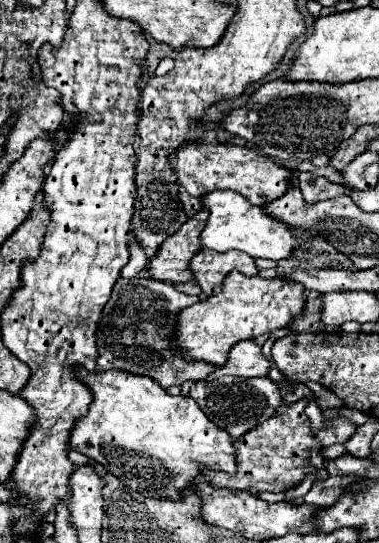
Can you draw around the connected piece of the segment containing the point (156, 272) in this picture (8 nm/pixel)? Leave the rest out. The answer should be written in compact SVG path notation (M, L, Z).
M201 210L201 222L197 218L189 218L181 230L167 238L157 256L149 262L149 274L153 280L161 282L189 282L195 280L189 262L201 250L199 232L203 232L207 224L207 210Z

